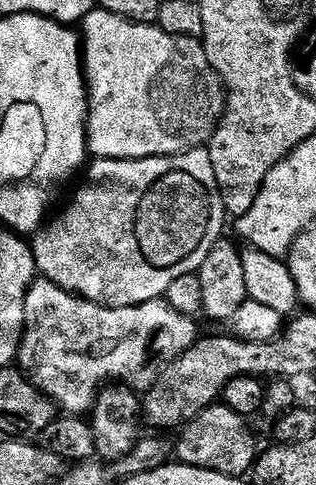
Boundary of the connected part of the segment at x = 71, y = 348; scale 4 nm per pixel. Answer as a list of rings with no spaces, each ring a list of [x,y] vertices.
[[[39,277],[31,284],[25,297],[25,325],[17,367],[42,395],[48,395],[51,402],[66,414],[83,417],[95,406],[95,399],[108,381],[118,381],[132,389],[150,387],[164,365],[181,357],[200,338],[201,331],[195,322],[192,316],[177,313],[177,309],[163,299],[132,307],[103,307]]]

